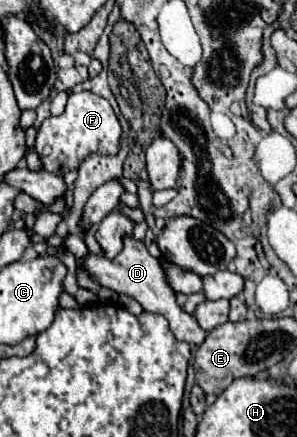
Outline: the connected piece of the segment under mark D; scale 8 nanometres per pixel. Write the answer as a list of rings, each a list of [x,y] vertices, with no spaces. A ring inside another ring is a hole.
[[[124,236],[124,248],[112,260],[88,252],[86,258],[84,258],[84,262],[82,262],[82,270],[94,282],[98,282],[100,286],[106,286],[106,288],[110,288],[110,290],[114,290],[118,294],[128,294],[128,296],[136,298],[146,312],[162,314],[170,322],[170,328],[172,328],[172,332],[174,332],[174,336],[178,340],[182,340],[182,342],[204,342],[204,334],[206,332],[196,324],[196,318],[192,314],[186,314],[176,304],[176,298],[174,298],[172,288],[170,286],[164,286],[168,282],[166,282],[164,268],[160,264],[160,260],[154,258],[154,256],[150,256],[150,252],[146,250],[144,242],[134,240],[132,236]]]

